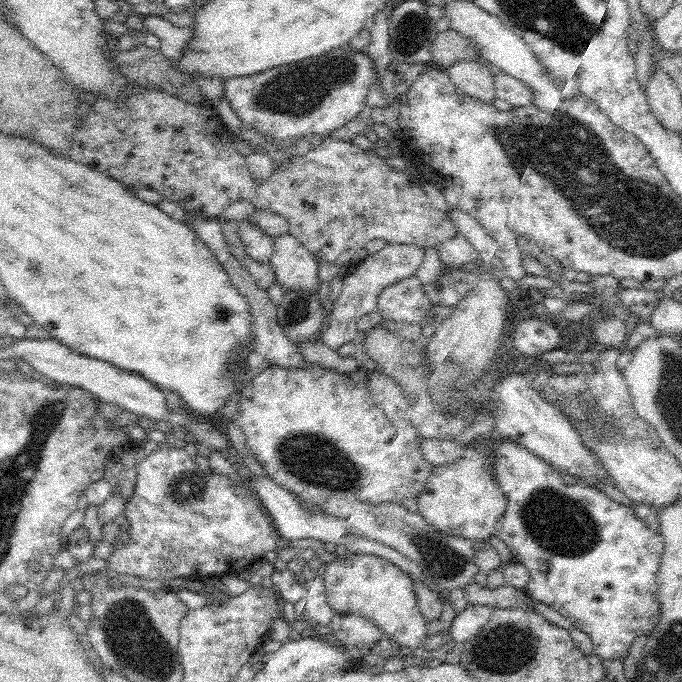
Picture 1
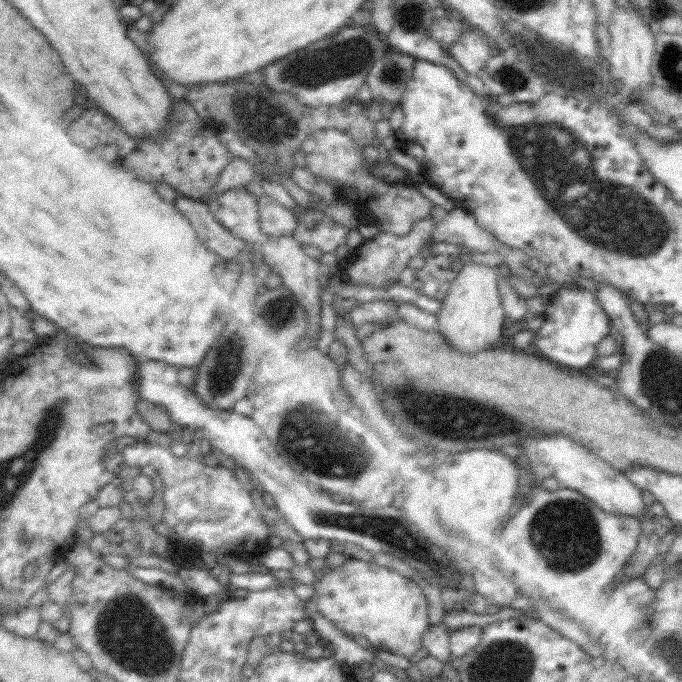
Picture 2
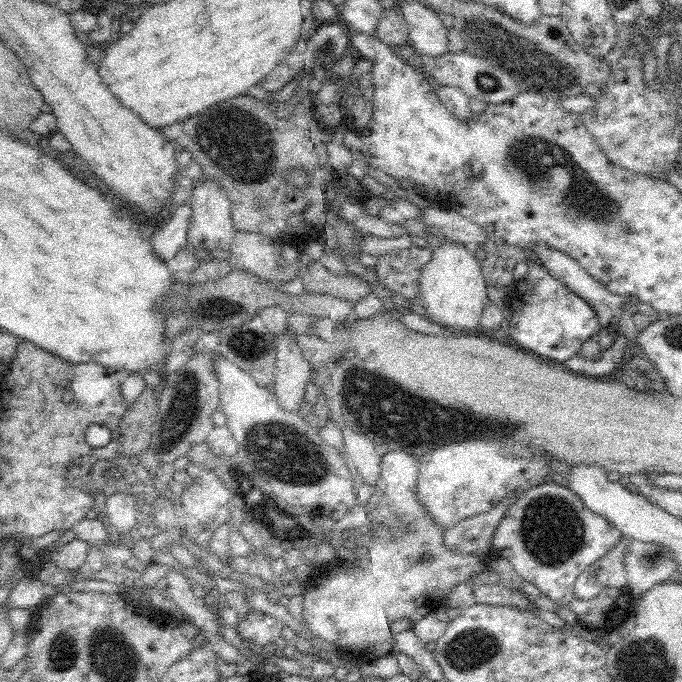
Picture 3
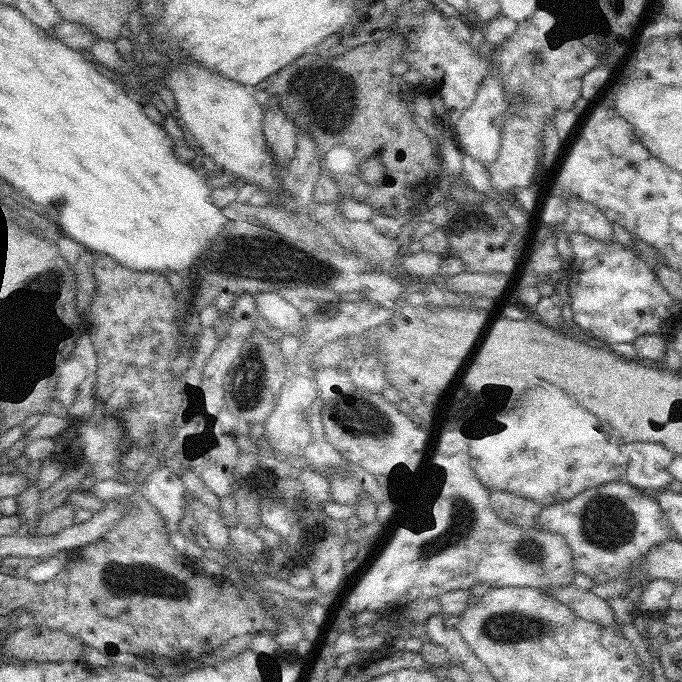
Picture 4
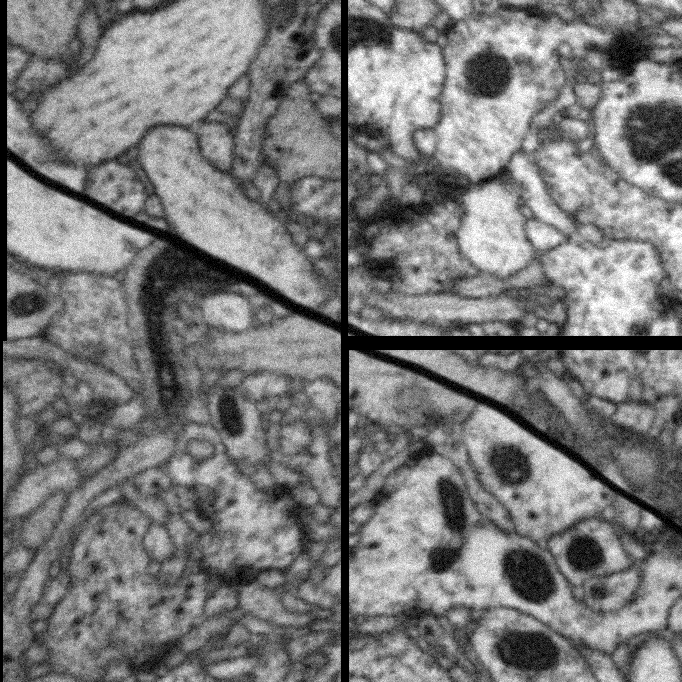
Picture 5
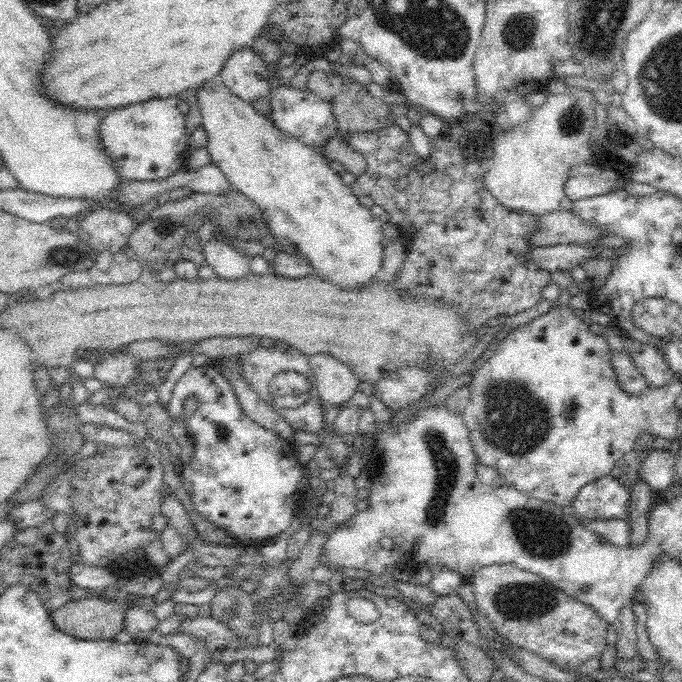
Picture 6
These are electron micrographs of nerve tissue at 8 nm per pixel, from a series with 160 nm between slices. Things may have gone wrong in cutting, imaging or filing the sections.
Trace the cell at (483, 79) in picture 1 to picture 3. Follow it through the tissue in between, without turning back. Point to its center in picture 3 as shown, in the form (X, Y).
(427, 33)

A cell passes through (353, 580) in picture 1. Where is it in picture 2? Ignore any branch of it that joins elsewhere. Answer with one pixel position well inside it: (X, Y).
(360, 598)

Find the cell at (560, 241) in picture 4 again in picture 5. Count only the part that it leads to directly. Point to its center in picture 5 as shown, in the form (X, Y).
(522, 169)

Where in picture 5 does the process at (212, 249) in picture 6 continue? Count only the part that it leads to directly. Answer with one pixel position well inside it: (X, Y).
(234, 313)

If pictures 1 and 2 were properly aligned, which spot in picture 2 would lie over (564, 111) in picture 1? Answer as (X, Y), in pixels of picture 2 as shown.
(550, 116)

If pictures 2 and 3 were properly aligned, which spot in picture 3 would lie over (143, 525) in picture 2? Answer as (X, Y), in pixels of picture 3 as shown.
(118, 548)

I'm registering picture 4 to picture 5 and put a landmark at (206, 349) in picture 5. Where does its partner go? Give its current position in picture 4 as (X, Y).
(235, 331)

